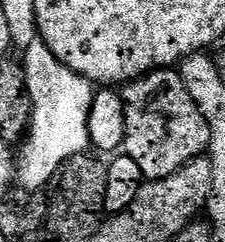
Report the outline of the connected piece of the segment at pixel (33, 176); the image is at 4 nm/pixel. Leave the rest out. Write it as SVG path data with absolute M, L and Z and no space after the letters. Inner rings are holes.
M50 56L35 64L25 65L28 94L32 98L34 113L30 119L30 130L24 137L20 155L16 160L16 180L19 185L41 190L60 170L68 158L87 151L91 147L88 134L88 114L96 91L95 85L76 70L64 66L60 58Z

